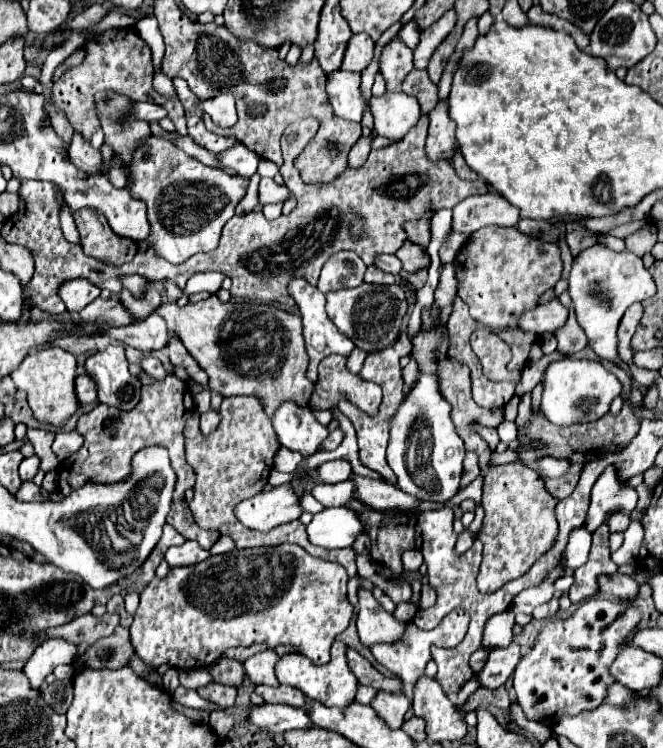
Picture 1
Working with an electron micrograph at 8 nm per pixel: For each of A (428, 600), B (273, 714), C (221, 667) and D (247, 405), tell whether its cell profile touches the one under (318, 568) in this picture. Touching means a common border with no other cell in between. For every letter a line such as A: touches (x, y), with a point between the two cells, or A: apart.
A: apart
B: apart
C: touches (214, 663)
D: touches (303, 549)

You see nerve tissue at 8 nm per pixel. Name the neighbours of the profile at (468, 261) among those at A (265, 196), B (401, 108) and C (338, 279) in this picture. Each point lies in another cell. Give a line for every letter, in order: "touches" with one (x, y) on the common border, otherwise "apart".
A: apart
B: apart
C: apart

